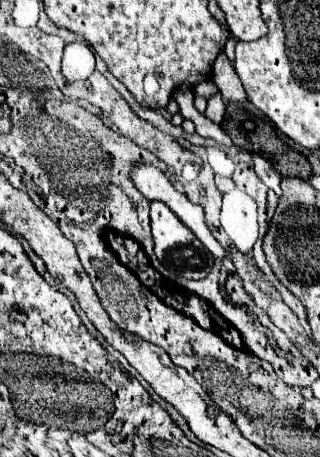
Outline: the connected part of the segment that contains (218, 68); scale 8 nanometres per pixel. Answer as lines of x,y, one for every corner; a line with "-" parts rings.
225,51
219,53
219,57
215,59
215,65
213,65
213,73
211,73
211,81
219,87
221,95
227,99
227,101
233,101
233,103
247,103
247,95
243,91
243,85
231,65
231,61
227,59

